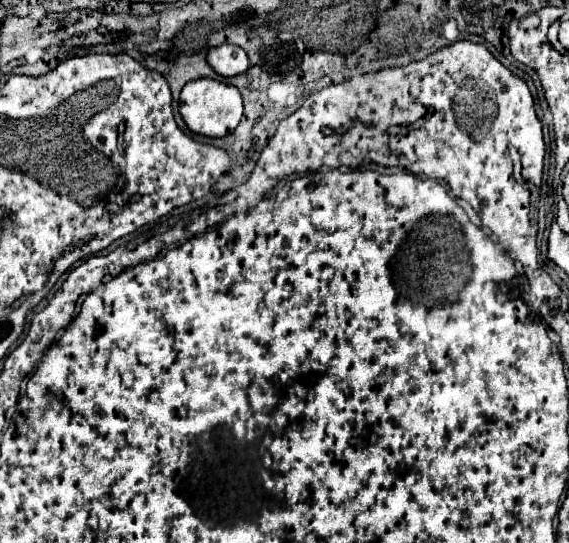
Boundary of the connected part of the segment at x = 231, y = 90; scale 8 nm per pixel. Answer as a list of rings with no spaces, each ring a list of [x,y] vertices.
[[[195,79],[195,81],[189,81],[181,91],[179,113],[185,125],[193,133],[207,135],[207,137],[225,137],[227,133],[235,131],[235,127],[239,125],[243,115],[243,101],[241,101],[239,89],[233,85],[225,85],[215,79]]]

